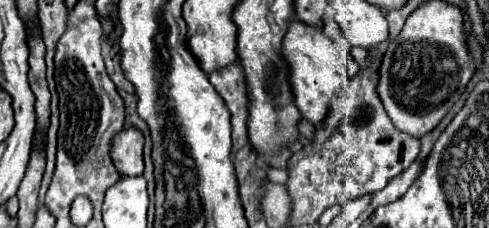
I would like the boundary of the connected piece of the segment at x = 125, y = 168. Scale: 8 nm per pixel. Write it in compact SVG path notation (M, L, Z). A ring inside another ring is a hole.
M134 126L124 128L114 136L110 156L112 156L116 170L122 176L140 176L142 174L142 170L144 170L142 148L144 148L142 132Z

